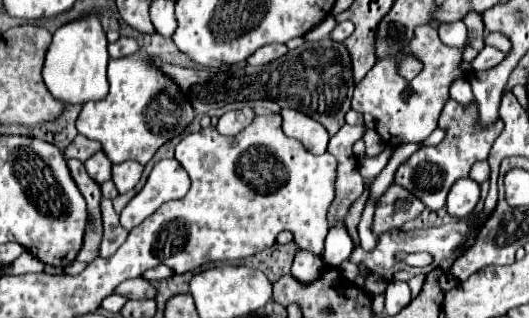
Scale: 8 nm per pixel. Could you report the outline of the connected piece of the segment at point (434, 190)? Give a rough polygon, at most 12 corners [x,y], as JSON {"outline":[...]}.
{"outline":[[449,99],[437,147],[417,149],[395,183],[441,209],[449,187],[487,159],[503,131]]}

